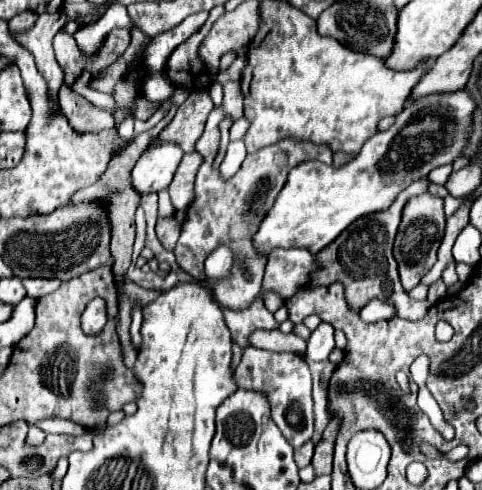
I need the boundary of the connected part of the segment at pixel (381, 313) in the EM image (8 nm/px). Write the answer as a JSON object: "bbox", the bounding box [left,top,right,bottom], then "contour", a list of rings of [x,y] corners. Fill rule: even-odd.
{"bbox":[359,299,395,323],"contour":[[[373,299],[367,307],[361,309],[359,313],[361,319],[366,323],[374,323],[381,319],[389,319],[395,315],[395,309],[387,303],[379,303],[377,299]]]}

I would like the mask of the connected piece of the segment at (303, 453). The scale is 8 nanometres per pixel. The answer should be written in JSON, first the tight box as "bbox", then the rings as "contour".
{"bbox":[295,441,313,467],"contour":[[[307,441],[303,447],[299,447],[295,451],[295,463],[299,467],[305,467],[311,463],[311,457],[313,457],[313,441]]]}

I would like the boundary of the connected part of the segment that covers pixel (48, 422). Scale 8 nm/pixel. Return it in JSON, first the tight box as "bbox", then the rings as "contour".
{"bbox":[37,417,85,435],"contour":[[[53,417],[53,419],[45,419],[39,421],[37,427],[41,427],[45,433],[67,433],[67,435],[85,435],[85,427],[73,423],[73,421],[65,421],[61,417]]]}

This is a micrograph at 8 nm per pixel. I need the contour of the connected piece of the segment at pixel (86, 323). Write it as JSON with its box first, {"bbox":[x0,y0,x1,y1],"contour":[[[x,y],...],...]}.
{"bbox":[81,299,107,335],"contour":[[[93,299],[87,309],[83,311],[81,317],[81,329],[87,335],[97,335],[107,323],[107,315],[105,315],[105,299]]]}

